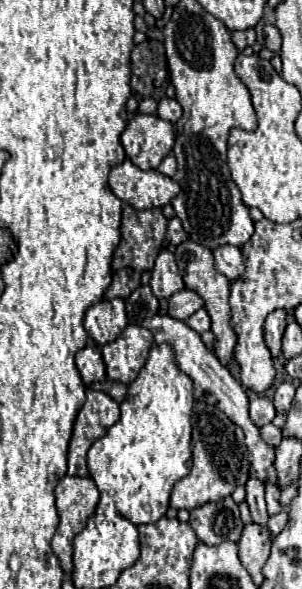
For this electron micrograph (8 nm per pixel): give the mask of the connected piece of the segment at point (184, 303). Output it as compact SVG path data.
M181 289L169 297L169 315L175 319L189 319L199 307L203 305L203 299L191 291L191 289Z

